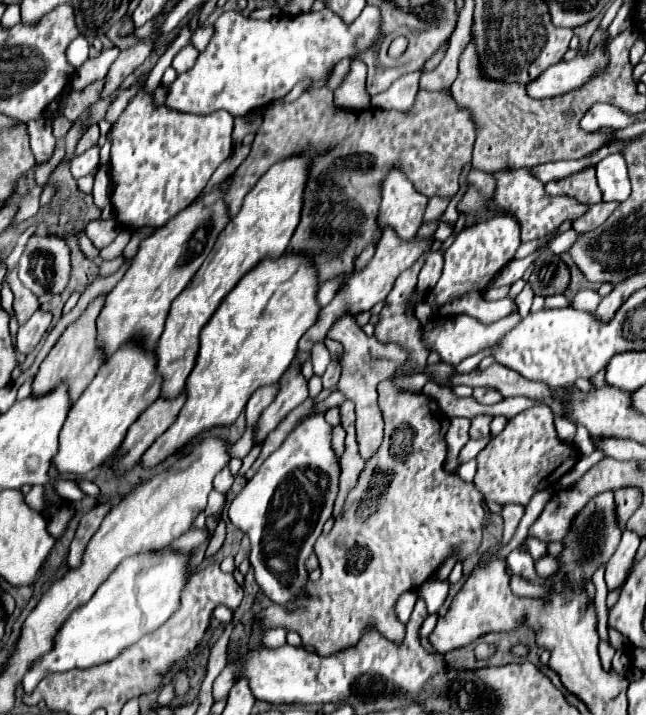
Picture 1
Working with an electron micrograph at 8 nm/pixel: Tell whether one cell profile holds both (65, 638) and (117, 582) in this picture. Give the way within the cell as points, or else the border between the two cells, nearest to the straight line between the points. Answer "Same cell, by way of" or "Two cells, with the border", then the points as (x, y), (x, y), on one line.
Same cell, by way of (89, 612)

